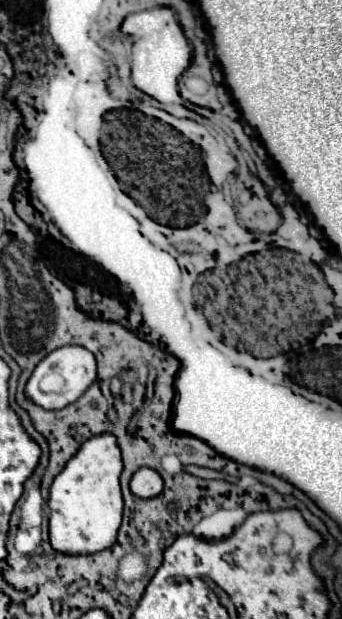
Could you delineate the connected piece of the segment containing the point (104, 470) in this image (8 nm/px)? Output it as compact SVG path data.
M100 433L82 443L78 453L66 463L62 473L56 475L48 507L50 507L50 543L56 551L68 555L96 553L116 541L122 523L122 451L112 433Z

